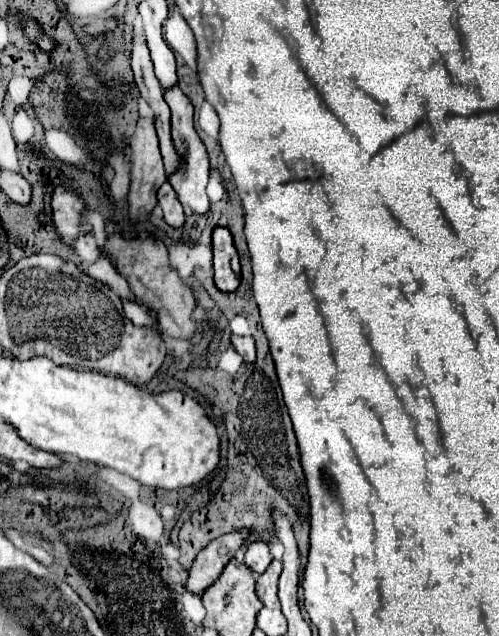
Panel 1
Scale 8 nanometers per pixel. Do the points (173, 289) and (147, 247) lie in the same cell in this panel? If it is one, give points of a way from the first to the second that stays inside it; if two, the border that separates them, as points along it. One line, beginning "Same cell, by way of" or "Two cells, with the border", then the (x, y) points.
Same cell, by way of (163, 288), (155, 276)

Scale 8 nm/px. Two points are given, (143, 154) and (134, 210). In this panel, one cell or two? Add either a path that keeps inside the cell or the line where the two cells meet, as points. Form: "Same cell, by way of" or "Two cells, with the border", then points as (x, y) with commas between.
Same cell, by way of (138, 172)

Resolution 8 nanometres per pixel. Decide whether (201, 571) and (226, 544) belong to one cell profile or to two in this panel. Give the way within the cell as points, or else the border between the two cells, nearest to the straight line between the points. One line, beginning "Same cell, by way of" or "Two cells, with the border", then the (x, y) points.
Same cell, by way of (211, 552)

